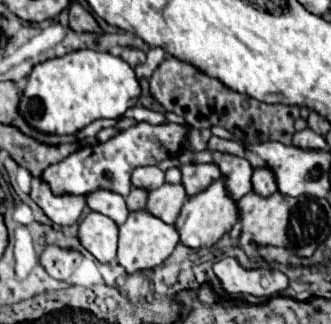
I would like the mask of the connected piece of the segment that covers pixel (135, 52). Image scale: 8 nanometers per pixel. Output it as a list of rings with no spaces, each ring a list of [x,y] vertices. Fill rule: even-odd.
[[[126,47],[122,49],[122,55],[120,55],[130,67],[138,67],[140,63],[146,61],[146,53],[142,49],[136,49],[136,47]]]

